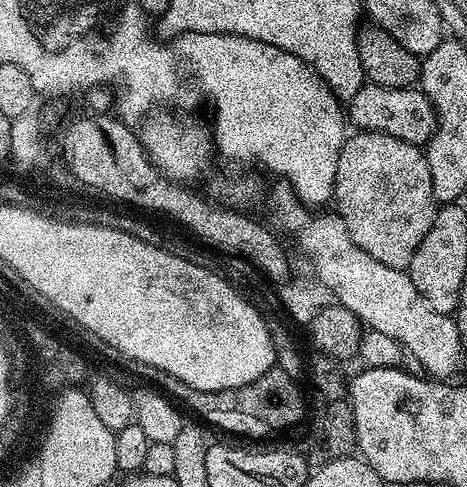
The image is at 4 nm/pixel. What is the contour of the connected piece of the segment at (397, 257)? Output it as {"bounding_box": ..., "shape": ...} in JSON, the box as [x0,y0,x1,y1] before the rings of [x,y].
{"bounding_box":[332,130,439,271],"shape":[[[366,130],[350,133],[346,137],[339,152],[339,164],[335,168],[332,201],[337,202],[335,212],[343,220],[351,240],[355,240],[367,256],[379,260],[379,264],[387,264],[387,268],[404,271],[408,271],[415,248],[419,248],[423,236],[427,236],[427,228],[431,228],[433,217],[439,209],[439,203],[433,197],[431,168],[427,168],[424,149],[383,132]]]}

